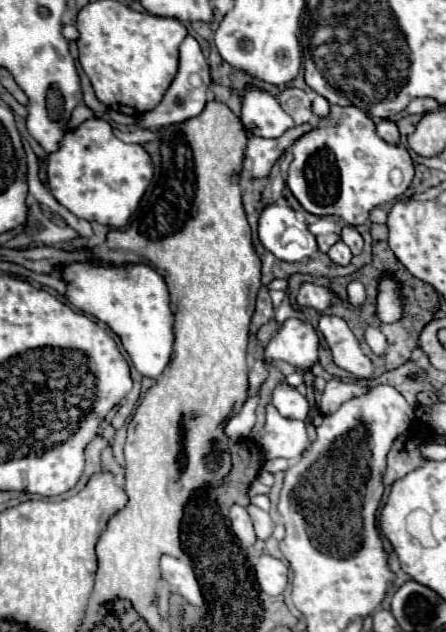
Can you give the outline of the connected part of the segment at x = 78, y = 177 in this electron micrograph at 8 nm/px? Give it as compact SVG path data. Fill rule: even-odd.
M87 119L73 131L67 131L59 149L47 157L47 179L51 195L73 215L121 229L137 209L153 177L151 157L141 145L129 145L117 139L111 125L103 119Z

